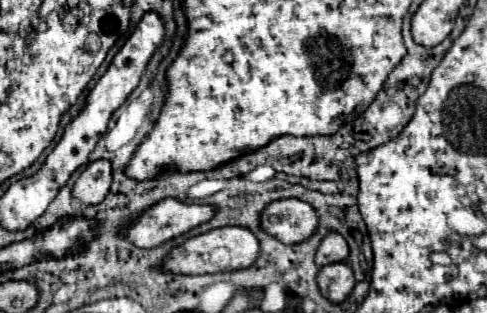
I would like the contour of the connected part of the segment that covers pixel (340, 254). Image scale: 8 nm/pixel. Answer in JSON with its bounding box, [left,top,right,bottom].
[316,232,350,268]

